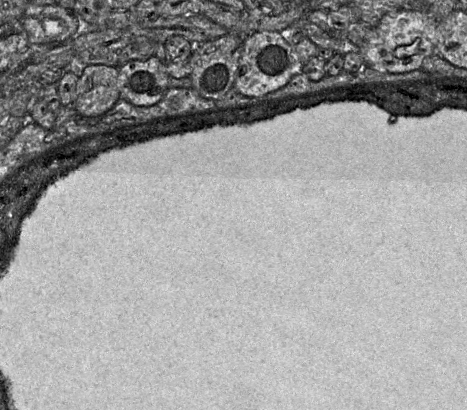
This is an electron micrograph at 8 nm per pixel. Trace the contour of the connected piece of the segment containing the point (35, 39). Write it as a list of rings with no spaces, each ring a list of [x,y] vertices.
[[[27,4],[21,21],[28,34],[29,46],[6,70],[11,73],[28,63],[37,51],[70,41],[82,31],[82,17],[57,4]]]

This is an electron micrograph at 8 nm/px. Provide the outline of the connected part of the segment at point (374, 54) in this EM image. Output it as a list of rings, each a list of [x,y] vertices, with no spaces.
[[[400,9],[385,14],[358,50],[368,66],[389,73],[406,73],[421,68],[423,61],[436,53],[439,41],[438,22],[419,11]]]

